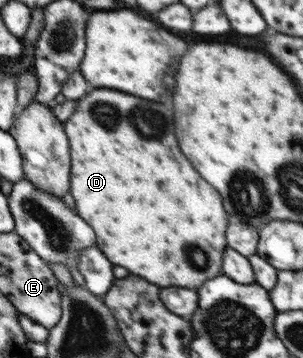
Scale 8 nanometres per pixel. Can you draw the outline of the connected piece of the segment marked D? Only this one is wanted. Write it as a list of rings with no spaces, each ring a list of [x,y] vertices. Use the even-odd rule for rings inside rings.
[[[94,89],[78,101],[76,109],[62,125],[72,151],[70,193],[76,201],[76,211],[96,231],[96,245],[114,265],[158,287],[194,289],[206,279],[221,274],[228,213],[222,207],[218,191],[212,189],[180,153],[174,137],[172,109],[114,89]]]

